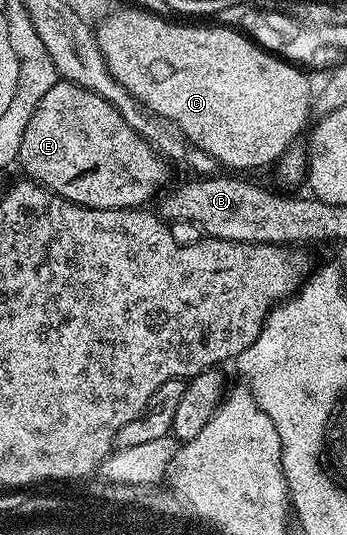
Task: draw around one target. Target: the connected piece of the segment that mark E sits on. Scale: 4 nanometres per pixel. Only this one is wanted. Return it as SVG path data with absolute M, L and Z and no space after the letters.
M61 79L35 107L19 143L17 162L29 180L91 209L141 208L169 184L169 162L126 123L111 103Z

